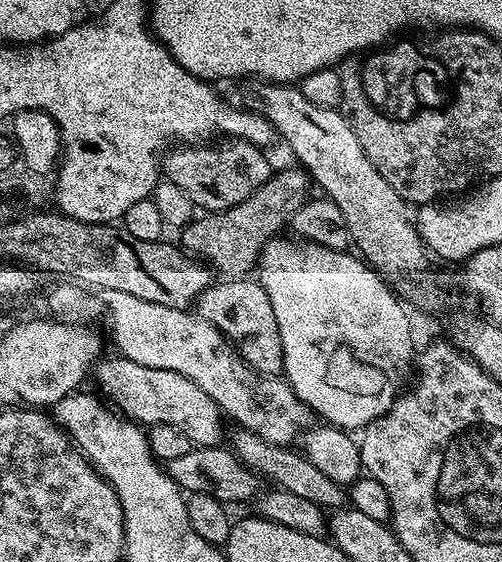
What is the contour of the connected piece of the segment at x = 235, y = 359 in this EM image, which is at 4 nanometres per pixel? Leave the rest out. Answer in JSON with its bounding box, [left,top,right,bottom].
[49,283,314,447]

